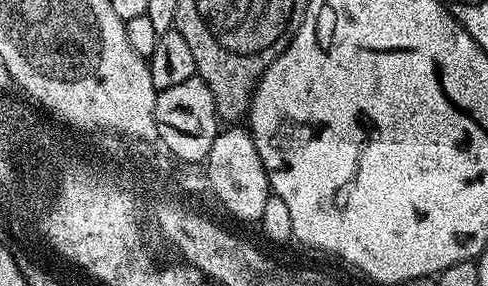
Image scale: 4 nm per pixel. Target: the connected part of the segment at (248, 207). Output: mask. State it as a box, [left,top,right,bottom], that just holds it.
[203,127,271,221]

